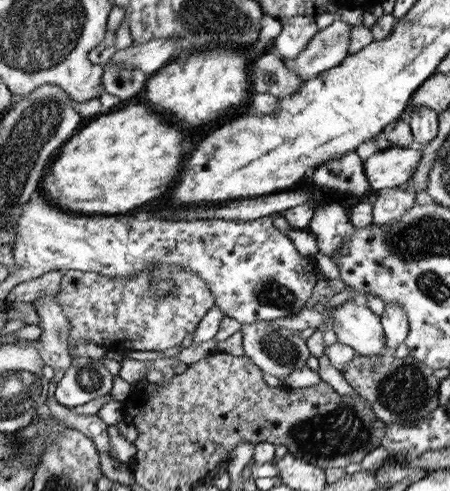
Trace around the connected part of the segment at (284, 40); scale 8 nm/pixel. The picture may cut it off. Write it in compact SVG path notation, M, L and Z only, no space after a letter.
M294 16L283 19L283 29L277 36L274 46L279 50L281 59L294 59L302 49L308 46L318 32L316 16Z

